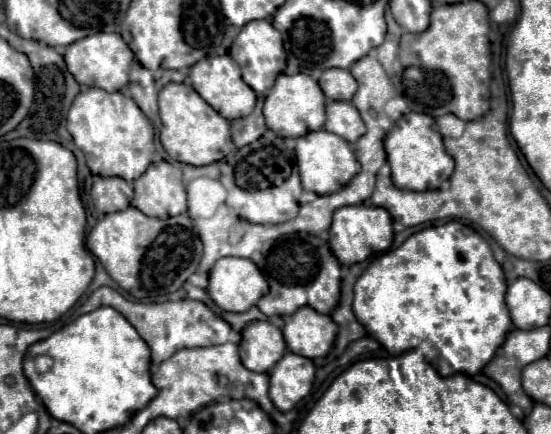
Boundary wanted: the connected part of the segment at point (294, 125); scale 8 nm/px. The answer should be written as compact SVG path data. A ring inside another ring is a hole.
M280 74L264 102L266 126L282 138L304 136L324 126L324 106L326 106L326 96L322 94L314 78L310 78L308 74L294 74L294 76Z

